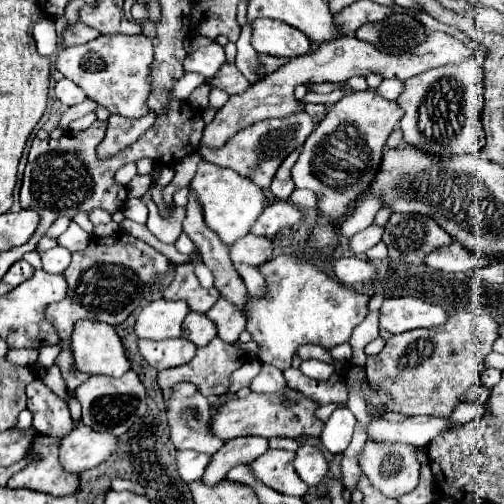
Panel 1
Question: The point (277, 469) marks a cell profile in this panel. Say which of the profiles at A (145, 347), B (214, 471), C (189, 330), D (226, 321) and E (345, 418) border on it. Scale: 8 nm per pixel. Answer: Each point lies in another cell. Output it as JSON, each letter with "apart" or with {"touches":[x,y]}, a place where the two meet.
{"A":"apart","B":{"touches":[259,456]},"C":"apart","D":"apart","E":"apart"}

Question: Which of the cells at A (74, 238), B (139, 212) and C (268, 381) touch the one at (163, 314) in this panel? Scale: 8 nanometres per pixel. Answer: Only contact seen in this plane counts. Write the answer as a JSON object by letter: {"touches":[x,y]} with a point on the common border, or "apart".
{"A":"apart","B":"apart","C":"apart"}

